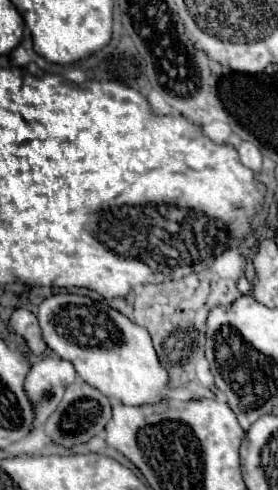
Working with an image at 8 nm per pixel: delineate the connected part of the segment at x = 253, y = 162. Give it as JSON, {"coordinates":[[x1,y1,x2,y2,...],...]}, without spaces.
{"coordinates":[[243,141,243,143,237,147,237,153,239,153,239,157,241,157,241,163,243,163,245,167,249,167,255,175,259,175,259,171,261,171,261,151,259,151,253,143]]}

